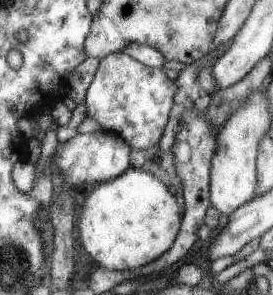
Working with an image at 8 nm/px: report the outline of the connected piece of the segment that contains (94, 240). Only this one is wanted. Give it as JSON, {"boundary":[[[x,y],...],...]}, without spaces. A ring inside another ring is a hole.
{"boundary":[[[129,166],[115,179],[101,182],[90,193],[81,194],[77,219],[79,244],[101,267],[108,270],[123,271],[155,262],[161,254],[172,247],[177,231],[180,231],[177,201],[161,181],[157,181],[150,173],[143,173],[143,169]]]}

